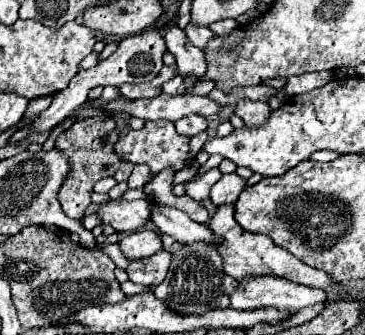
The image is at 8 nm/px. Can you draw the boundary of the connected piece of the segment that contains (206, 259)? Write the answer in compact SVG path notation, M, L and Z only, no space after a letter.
M193 243L173 251L169 273L153 293L157 299L163 299L171 311L179 311L179 315L203 315L203 311L211 307L229 307L229 295L235 287L239 287L239 281L223 271L223 259L217 249L205 243Z

